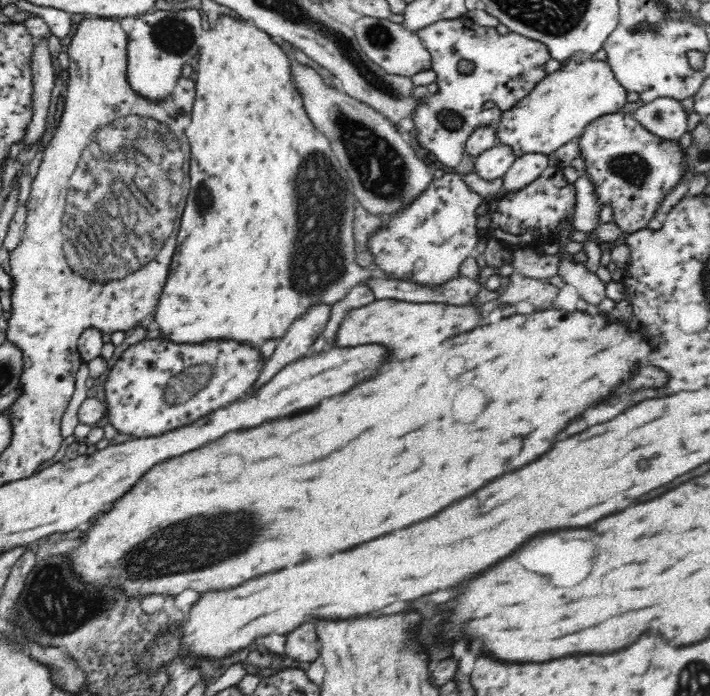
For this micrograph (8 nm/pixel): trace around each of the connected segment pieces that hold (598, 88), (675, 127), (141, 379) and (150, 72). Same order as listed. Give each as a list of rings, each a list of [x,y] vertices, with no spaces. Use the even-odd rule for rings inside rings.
[[[590,60],[575,67],[562,67],[551,74],[547,74],[541,81],[536,82],[520,100],[517,100],[511,109],[501,114],[500,122],[495,127],[499,144],[509,146],[515,158],[524,154],[552,154],[572,139],[578,139],[584,127],[589,122],[600,118],[603,114],[618,112],[626,102],[627,89],[625,89],[614,76],[610,65],[606,61]]]
[[[655,98],[645,102],[632,115],[648,132],[662,140],[674,141],[686,132],[686,119],[680,101]]]
[[[159,336],[157,339],[144,339],[137,342],[135,345],[123,349],[123,351],[115,357],[111,362],[109,370],[106,372],[104,379],[104,392],[105,392],[105,415],[108,418],[110,426],[118,432],[118,434],[130,434],[134,438],[150,438],[150,436],[160,436],[166,432],[172,432],[176,428],[188,426],[196,422],[199,418],[205,417],[228,404],[242,398],[249,386],[256,380],[259,375],[260,369],[265,365],[260,359],[259,349],[254,346],[244,346],[239,342],[232,340],[218,340],[218,342],[204,342],[204,344],[176,344]]]
[[[195,9],[183,11],[148,11],[134,20],[132,31],[127,35],[126,70],[130,88],[134,94],[158,102],[172,96],[176,82],[182,78],[182,68],[200,52],[202,22]]]

